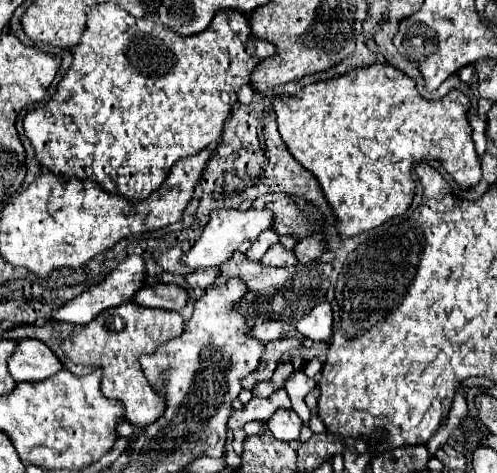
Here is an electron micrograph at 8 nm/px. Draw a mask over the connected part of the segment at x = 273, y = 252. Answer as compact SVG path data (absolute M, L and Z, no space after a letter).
M275 243L261 257L261 263L271 265L271 267L289 267L289 265L297 265L297 257L293 249L287 249L281 243Z

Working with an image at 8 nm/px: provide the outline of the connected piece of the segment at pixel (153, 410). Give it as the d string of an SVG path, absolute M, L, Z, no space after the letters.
M135 301L123 303L119 307L111 307L101 311L91 323L87 325L71 325L71 323L61 323L61 321L47 321L45 325L23 325L15 327L3 333L7 339L41 339L51 351L59 357L59 361L65 365L67 371L73 371L73 351L75 357L79 357L79 367L81 373L93 373L93 369L101 369L101 391L109 399L119 399L125 405L125 419L131 425L149 425L157 421L163 411L165 411L165 399L149 387L149 381L145 379L141 371L139 357L141 355L151 355L159 343L175 339L183 333L183 317L175 311L167 309L151 309L151 307L141 307Z

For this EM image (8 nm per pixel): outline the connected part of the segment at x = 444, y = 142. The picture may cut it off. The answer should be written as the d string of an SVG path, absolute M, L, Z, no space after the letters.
M391 63L355 67L345 75L307 85L295 95L273 99L283 141L287 143L291 155L321 183L323 193L339 219L339 233L343 237L359 235L379 227L391 217L405 214L416 190L415 182L411 182L411 169L425 157L441 161L447 173L461 185L461 189L481 181L481 161L471 139L473 129L467 121L469 107L469 97L459 89L451 89L437 101L423 99L417 91L415 79L407 77Z

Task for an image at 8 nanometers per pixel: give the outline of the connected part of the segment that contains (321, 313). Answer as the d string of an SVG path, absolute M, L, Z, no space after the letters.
M327 301L313 307L305 317L299 319L297 331L315 341L329 341L333 335L333 309Z

